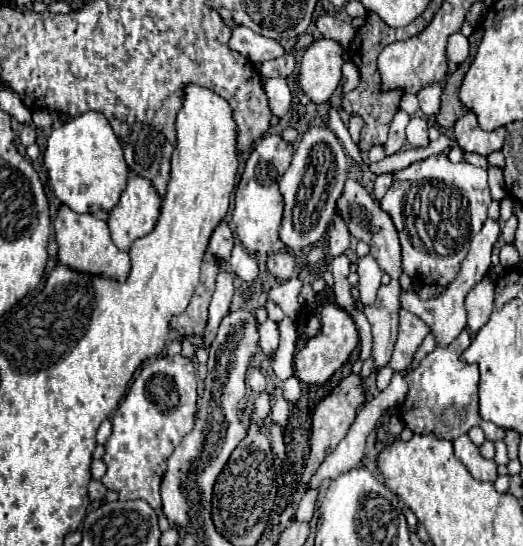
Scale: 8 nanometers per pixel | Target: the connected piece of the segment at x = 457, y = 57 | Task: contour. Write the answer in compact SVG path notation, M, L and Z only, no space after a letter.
M460 32L448 38L448 58L454 64L462 64L468 58L468 38L462 36Z

